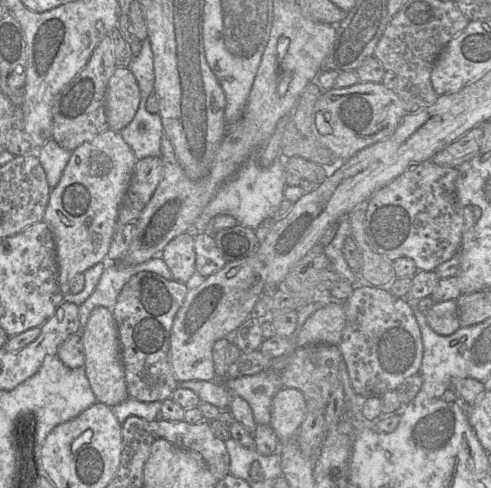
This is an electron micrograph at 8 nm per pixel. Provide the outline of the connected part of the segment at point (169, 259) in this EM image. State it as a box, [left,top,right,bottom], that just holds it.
[161,232,197,283]

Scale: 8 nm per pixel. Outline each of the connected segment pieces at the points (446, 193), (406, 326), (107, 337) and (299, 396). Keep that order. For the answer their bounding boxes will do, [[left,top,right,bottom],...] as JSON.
[[365,161,464,271],[338,287,423,397],[81,306,129,407],[269,388,306,445]]

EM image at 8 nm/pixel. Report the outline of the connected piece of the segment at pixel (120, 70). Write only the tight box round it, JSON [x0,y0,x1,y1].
[105,67,141,131]

